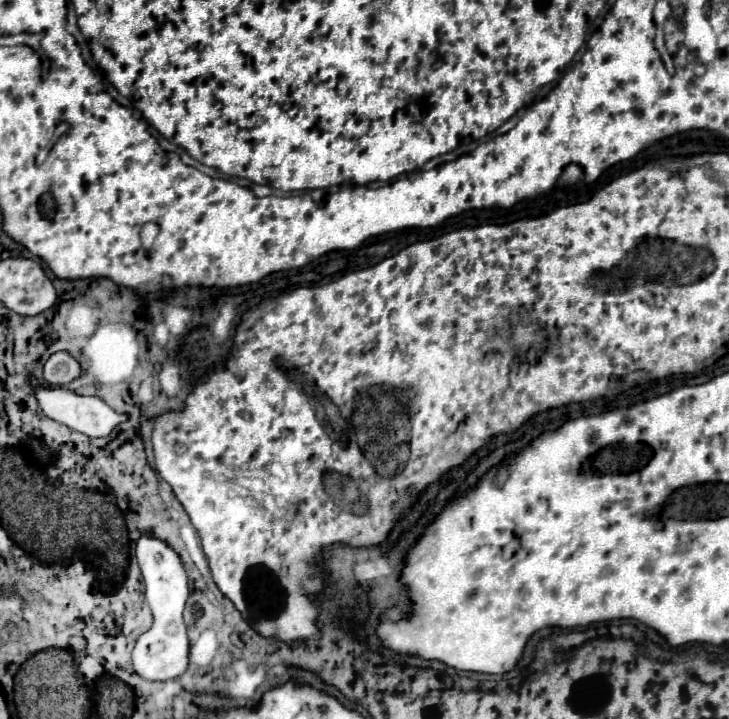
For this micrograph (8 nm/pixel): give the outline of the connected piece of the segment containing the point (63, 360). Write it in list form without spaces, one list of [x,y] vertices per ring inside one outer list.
[[[58,351],[44,363],[44,381],[52,387],[66,385],[78,379],[80,375],[82,375],[82,367],[68,351]]]

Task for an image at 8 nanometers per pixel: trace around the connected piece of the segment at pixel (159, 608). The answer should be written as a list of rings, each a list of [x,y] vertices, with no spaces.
[[[142,535],[136,541],[136,559],[142,569],[146,599],[154,615],[154,625],[150,627],[150,631],[140,635],[132,651],[134,671],[148,681],[168,681],[180,677],[188,669],[188,635],[182,621],[182,611],[190,595],[188,575],[180,555],[168,543],[150,535]]]

